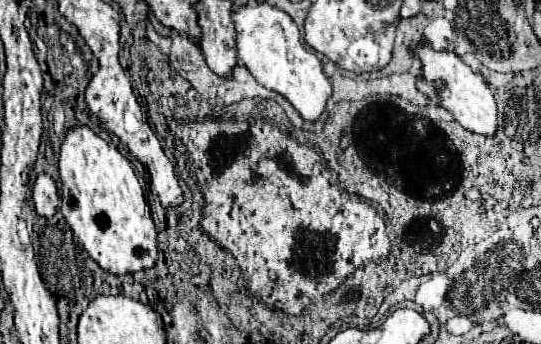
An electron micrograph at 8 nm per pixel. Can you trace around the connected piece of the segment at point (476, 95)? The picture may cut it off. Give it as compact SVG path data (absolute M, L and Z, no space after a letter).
M422 43L416 45L414 53L422 61L422 79L418 79L418 89L448 109L470 133L494 137L498 131L498 109L488 83L452 51L434 51L430 45Z

